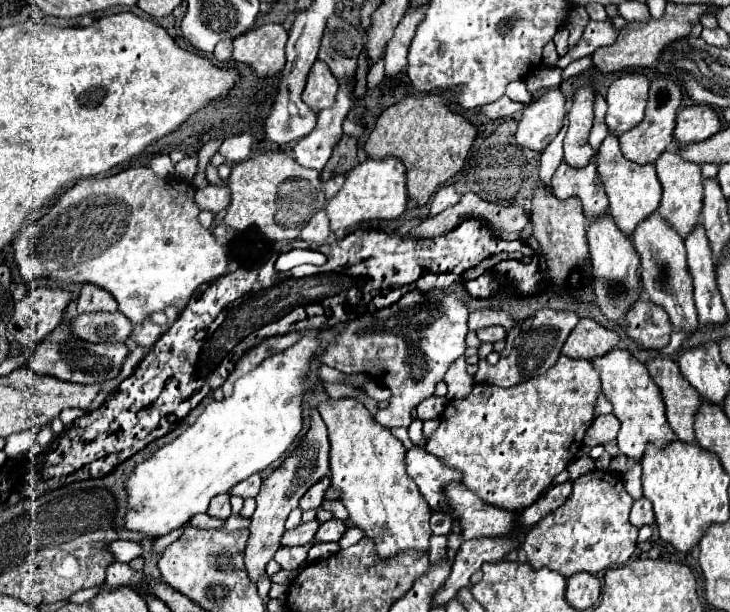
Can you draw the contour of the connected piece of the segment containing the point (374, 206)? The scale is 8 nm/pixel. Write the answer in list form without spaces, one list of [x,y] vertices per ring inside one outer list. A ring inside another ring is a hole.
[[[388,157],[384,161],[366,159],[358,167],[354,167],[342,185],[342,189],[328,201],[326,215],[330,219],[330,229],[356,229],[370,221],[386,221],[396,219],[406,209],[406,169],[402,161]]]

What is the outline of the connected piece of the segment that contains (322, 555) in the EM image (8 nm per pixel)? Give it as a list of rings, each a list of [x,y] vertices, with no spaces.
[[[318,543],[318,545],[314,545],[312,549],[310,549],[310,553],[308,553],[308,563],[314,563],[314,561],[318,561],[318,559],[328,559],[328,557],[332,557],[334,553],[338,553],[340,551],[340,545],[338,543]]]

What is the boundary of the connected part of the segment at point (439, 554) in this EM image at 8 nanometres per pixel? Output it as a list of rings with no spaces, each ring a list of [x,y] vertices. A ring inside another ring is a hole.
[[[432,535],[430,537],[430,547],[428,547],[428,557],[432,563],[442,561],[446,553],[446,537],[444,535]]]

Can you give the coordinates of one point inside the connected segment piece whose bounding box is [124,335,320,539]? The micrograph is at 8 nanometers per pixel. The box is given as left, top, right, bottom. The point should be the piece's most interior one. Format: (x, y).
(241, 435)

